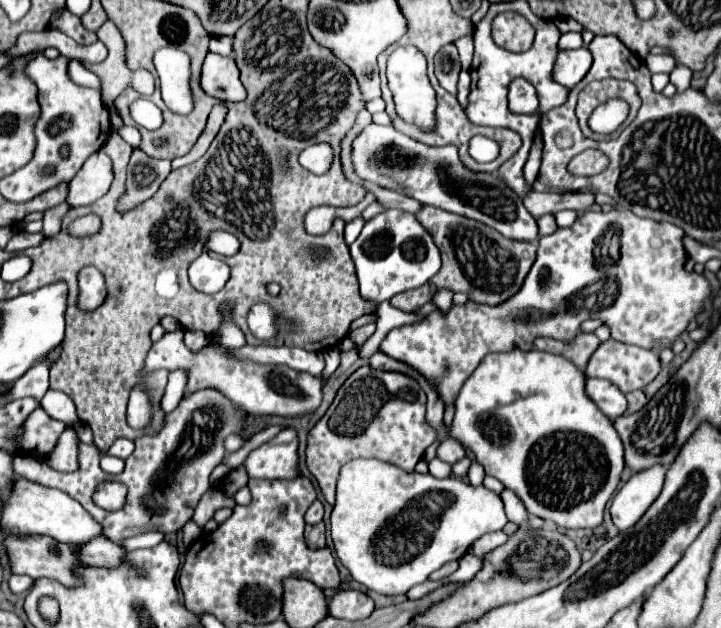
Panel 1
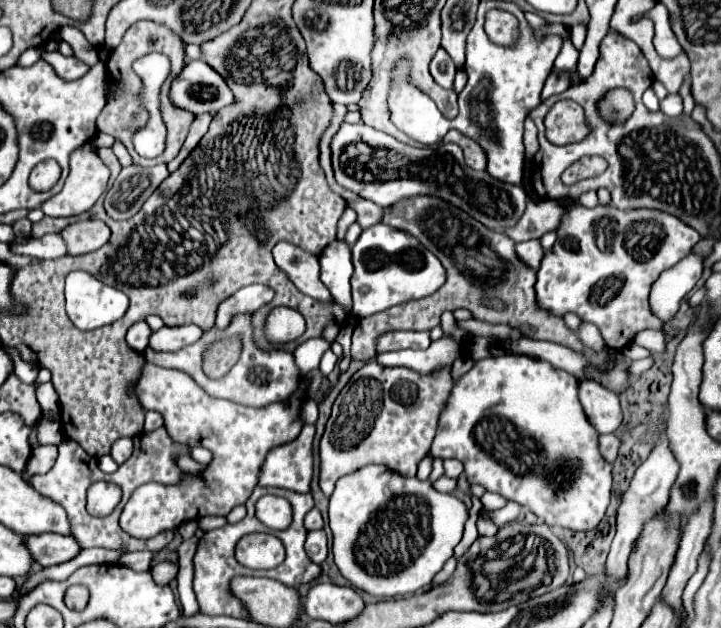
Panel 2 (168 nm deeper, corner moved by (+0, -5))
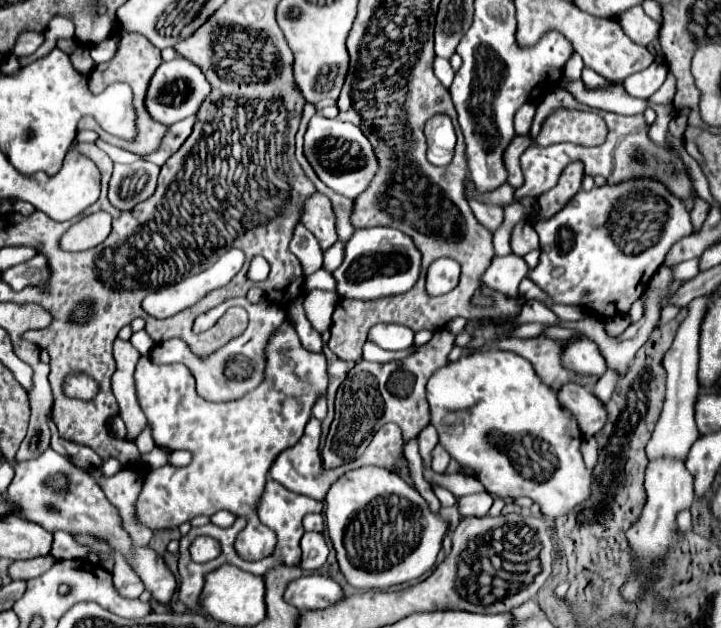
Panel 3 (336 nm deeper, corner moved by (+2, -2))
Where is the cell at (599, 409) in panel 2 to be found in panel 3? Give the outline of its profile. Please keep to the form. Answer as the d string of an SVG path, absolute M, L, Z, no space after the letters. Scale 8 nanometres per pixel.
M575 382L565 384L559 390L559 400L575 414L579 428L585 436L597 434L601 426L605 426L605 418L609 416L609 412L605 410L605 404L587 386Z

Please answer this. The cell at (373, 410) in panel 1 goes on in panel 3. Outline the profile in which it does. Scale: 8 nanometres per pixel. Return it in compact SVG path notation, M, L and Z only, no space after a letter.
M439 330L425 346L419 346L415 354L407 356L401 362L375 364L359 360L353 370L349 370L345 382L337 390L335 418L321 452L323 466L327 470L333 470L347 464L349 460L359 458L373 434L387 422L395 422L401 428L405 444L417 438L419 432L431 424L425 386L439 368L447 366L447 356L453 348L453 342L455 336L449 330Z

